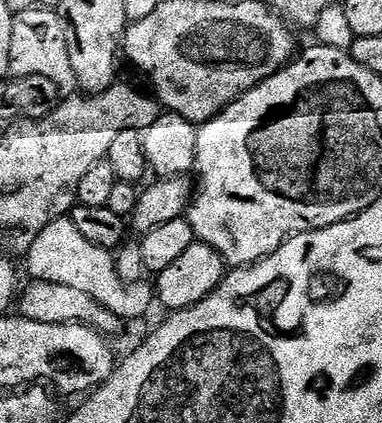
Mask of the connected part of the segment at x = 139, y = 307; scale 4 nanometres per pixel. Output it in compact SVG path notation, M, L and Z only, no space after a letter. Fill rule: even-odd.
M68 216L56 219L38 234L24 257L24 263L33 281L60 284L86 292L124 322L142 317L155 301L155 291L149 283L125 283L117 272L113 253L88 242Z

